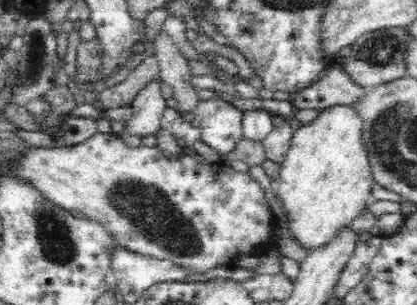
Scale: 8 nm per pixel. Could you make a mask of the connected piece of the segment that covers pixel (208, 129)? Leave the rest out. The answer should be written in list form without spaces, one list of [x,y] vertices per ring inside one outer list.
[[[197,97],[190,119],[200,129],[200,139],[220,153],[234,149],[242,138],[243,113],[218,99]]]

